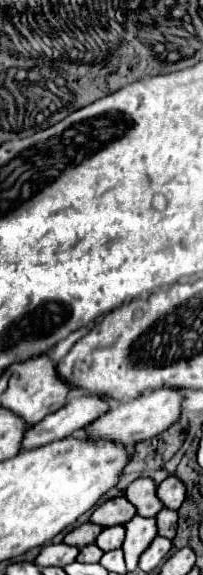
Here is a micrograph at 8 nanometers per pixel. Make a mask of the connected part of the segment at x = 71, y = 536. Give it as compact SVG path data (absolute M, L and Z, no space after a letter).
M88 522L88 524L76 526L72 532L68 532L68 534L66 534L66 538L64 538L64 542L66 542L66 544L72 544L72 546L82 548L82 546L86 546L86 544L94 542L94 540L96 540L96 536L98 536L102 530L104 530L102 526Z

